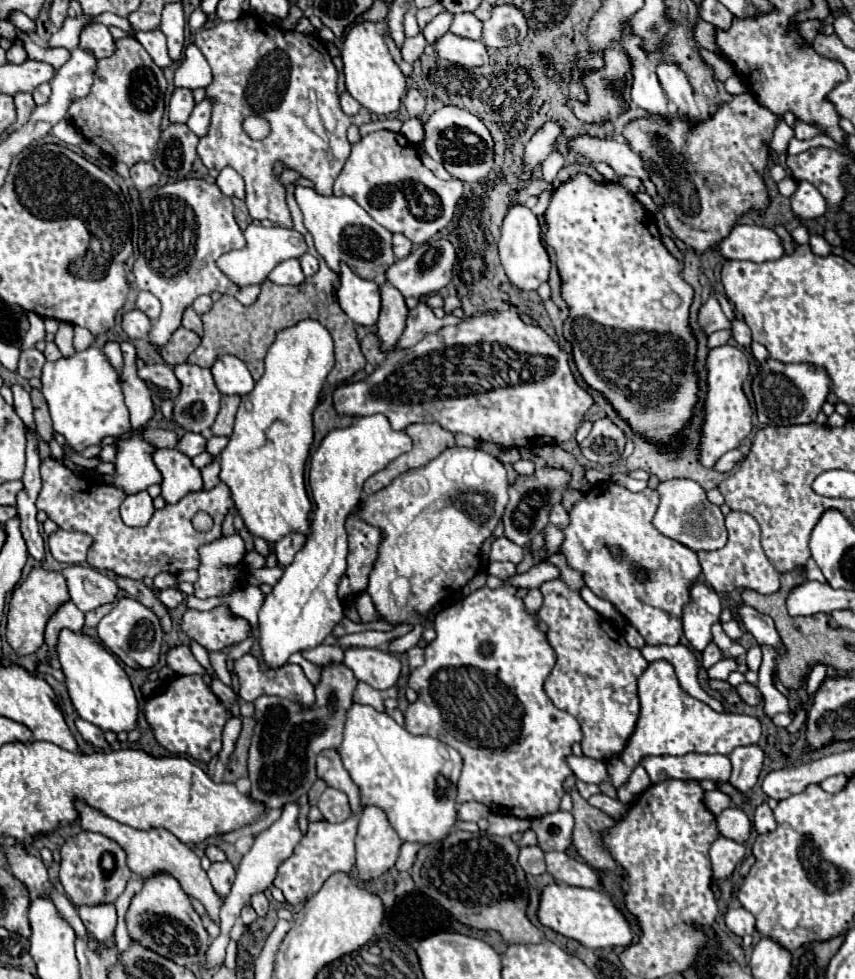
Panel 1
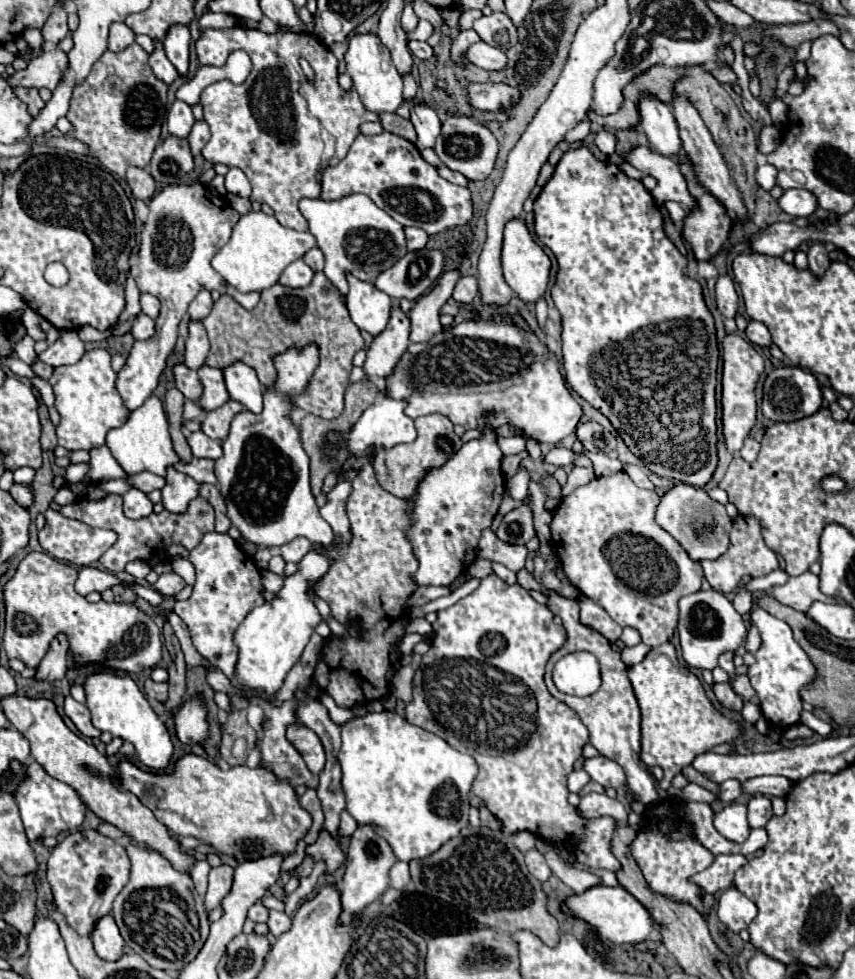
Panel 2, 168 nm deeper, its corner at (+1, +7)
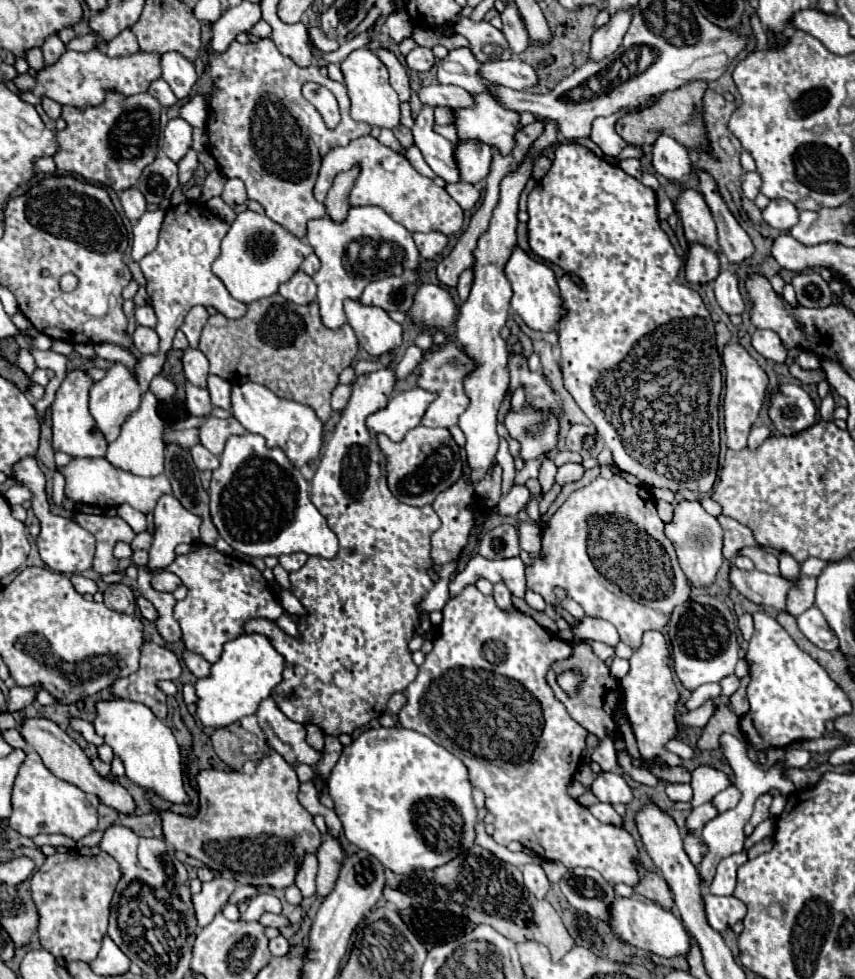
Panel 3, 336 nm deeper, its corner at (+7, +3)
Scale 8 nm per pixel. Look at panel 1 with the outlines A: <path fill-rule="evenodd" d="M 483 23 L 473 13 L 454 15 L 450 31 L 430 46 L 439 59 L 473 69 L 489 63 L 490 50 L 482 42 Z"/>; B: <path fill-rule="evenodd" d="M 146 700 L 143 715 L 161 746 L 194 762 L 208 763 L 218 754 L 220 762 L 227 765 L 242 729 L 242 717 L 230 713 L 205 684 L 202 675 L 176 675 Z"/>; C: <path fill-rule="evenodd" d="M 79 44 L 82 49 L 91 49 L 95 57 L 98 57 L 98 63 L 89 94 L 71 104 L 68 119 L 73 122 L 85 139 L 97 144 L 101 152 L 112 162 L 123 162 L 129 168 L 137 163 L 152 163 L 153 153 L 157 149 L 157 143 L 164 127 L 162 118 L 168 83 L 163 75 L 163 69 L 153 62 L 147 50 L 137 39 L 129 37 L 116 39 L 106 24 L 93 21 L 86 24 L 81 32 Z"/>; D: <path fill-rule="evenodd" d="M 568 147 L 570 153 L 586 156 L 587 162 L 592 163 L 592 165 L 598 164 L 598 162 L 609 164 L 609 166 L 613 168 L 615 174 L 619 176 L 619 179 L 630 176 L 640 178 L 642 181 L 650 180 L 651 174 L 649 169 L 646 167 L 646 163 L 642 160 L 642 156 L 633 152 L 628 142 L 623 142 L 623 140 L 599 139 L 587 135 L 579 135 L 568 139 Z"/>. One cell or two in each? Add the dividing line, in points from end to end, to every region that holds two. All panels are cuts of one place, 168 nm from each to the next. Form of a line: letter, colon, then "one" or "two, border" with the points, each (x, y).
A: two, border (450, 31), (452, 34), (460, 37), (481, 41)
B: two, border (230, 713), (222, 729), (221, 749), (218, 754)
C: two, border (116, 39), (116, 50), (112, 54), (98, 59)
D: one

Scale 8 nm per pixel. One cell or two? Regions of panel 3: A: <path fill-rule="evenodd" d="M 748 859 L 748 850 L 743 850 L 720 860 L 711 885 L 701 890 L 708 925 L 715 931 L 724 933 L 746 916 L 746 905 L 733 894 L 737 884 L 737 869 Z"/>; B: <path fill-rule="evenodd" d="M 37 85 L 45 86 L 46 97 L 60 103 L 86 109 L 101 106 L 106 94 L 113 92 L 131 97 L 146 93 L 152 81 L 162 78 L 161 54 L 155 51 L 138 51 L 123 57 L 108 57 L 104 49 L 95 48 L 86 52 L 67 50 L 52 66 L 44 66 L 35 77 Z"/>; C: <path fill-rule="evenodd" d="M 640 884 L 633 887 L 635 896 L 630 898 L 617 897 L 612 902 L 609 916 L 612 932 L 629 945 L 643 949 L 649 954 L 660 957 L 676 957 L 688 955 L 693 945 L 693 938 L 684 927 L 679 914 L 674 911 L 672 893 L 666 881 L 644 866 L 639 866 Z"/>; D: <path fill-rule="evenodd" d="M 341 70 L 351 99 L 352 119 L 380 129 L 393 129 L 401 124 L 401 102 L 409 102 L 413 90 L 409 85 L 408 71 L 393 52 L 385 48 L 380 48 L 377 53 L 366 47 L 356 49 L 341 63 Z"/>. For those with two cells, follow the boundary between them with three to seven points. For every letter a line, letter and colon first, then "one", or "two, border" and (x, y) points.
A: two, border (708, 889), (713, 894), (732, 896)
B: one
C: two, border (636, 895), (661, 904), (667, 909), (673, 909)
D: two, border (376, 53), (376, 56), (388, 73), (389, 84), (401, 101)

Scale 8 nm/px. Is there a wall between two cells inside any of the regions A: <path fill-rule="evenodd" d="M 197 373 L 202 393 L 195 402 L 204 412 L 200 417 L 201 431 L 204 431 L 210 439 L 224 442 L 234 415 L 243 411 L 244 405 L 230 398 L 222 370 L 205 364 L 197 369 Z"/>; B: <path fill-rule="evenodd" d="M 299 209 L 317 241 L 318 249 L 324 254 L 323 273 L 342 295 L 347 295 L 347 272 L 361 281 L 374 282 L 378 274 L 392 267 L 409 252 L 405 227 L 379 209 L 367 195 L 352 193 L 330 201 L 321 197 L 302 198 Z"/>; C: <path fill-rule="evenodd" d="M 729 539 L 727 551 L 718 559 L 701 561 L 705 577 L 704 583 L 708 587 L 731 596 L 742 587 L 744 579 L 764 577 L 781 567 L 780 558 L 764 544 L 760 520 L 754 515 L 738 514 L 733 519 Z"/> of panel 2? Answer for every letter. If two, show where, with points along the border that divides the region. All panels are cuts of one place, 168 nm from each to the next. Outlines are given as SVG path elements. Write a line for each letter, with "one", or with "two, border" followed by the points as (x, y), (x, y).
A: two, border (231, 398), (217, 406), (204, 413)
B: one
C: one

